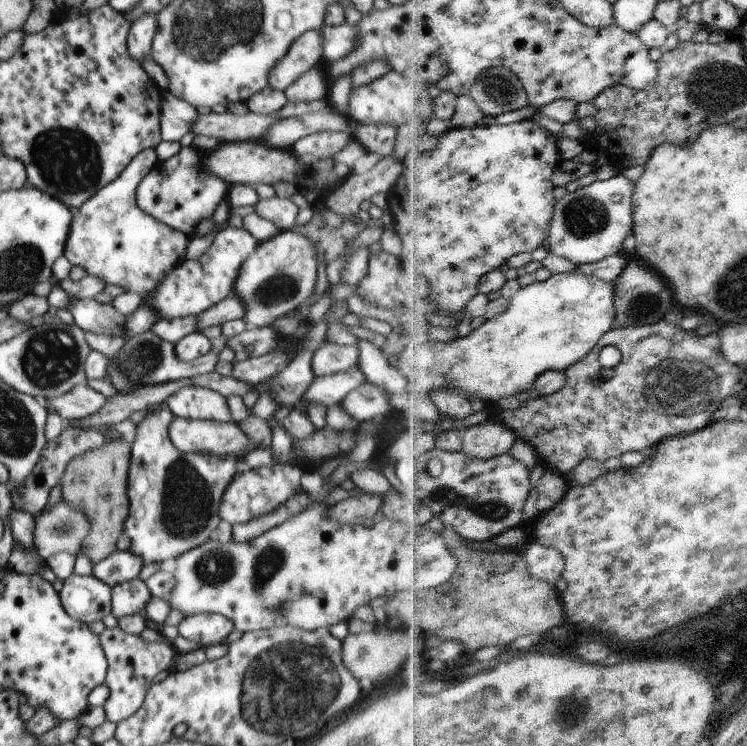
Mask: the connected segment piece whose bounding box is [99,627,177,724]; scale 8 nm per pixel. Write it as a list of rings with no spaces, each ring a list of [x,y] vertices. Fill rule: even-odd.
[[[120,627],[104,629],[99,641],[109,664],[105,683],[110,694],[103,707],[107,720],[118,724],[140,708],[154,676],[170,668],[177,651],[169,640],[145,641],[140,634],[126,634]]]

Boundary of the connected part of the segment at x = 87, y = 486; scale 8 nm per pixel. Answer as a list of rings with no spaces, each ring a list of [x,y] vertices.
[[[109,440],[102,448],[88,450],[72,458],[64,470],[61,498],[77,511],[84,512],[90,522],[88,526],[92,532],[84,538],[80,552],[86,554],[93,565],[117,550],[117,542],[124,532],[124,524],[130,514],[127,490],[130,458],[131,444],[126,440]]]

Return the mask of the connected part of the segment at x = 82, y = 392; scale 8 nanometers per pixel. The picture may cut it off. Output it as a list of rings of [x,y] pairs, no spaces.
[[[87,385],[74,386],[58,398],[43,401],[47,410],[57,412],[64,422],[91,418],[104,407],[107,398]]]

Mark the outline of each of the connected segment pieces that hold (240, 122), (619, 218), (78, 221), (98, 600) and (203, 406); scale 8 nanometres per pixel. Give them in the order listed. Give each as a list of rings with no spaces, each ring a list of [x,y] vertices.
[[[247,112],[244,115],[210,113],[200,115],[190,126],[189,134],[218,139],[219,144],[235,141],[262,141],[266,130],[280,120],[278,112],[260,115]]]
[[[622,172],[607,181],[570,193],[558,203],[549,236],[550,253],[579,264],[597,263],[623,254],[624,242],[635,234],[634,195],[637,182]]]
[[[154,148],[142,150],[116,180],[84,202],[75,211],[63,254],[71,265],[84,268],[87,275],[100,278],[106,285],[120,286],[142,298],[154,291],[184,258],[191,239],[168,224],[158,222],[154,216],[148,216],[136,204],[138,184],[157,164]]]
[[[70,574],[59,593],[64,610],[75,619],[90,623],[112,612],[111,587],[99,578]]]
[[[202,386],[178,388],[164,404],[173,415],[181,418],[232,423],[227,400]]]

